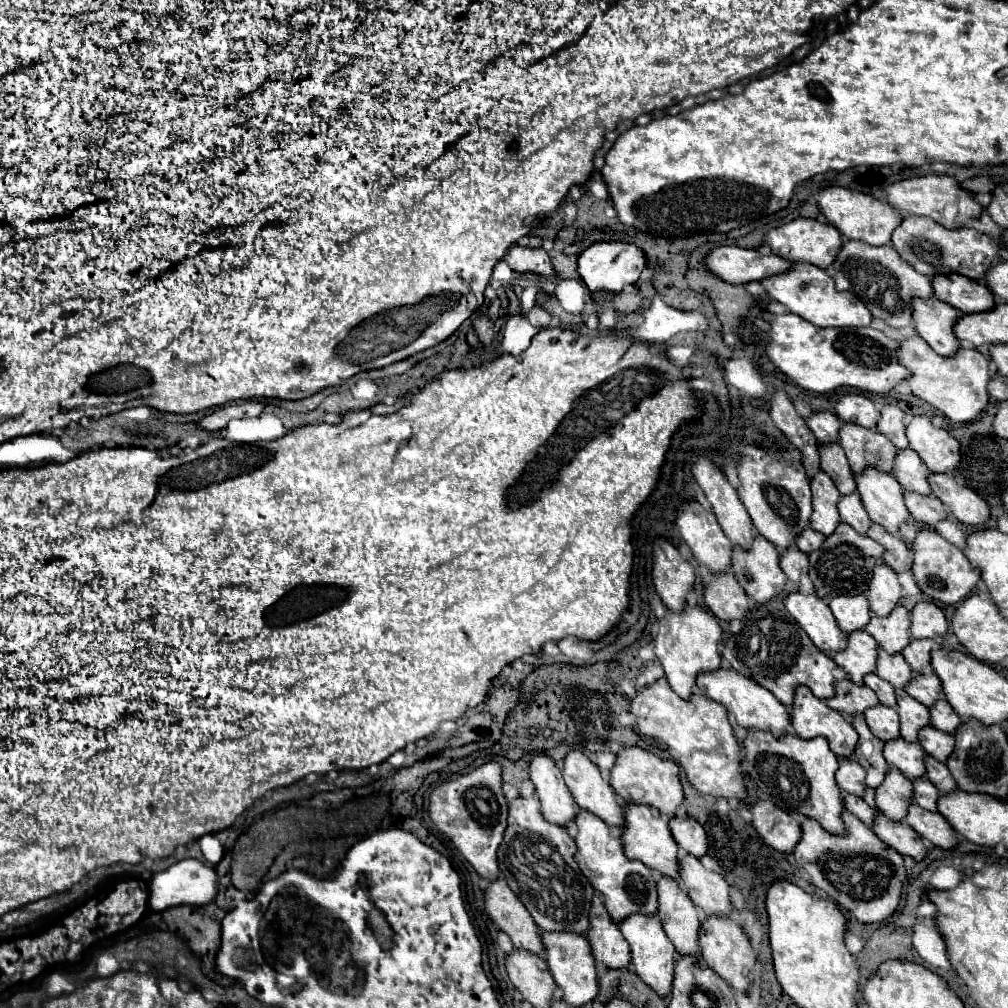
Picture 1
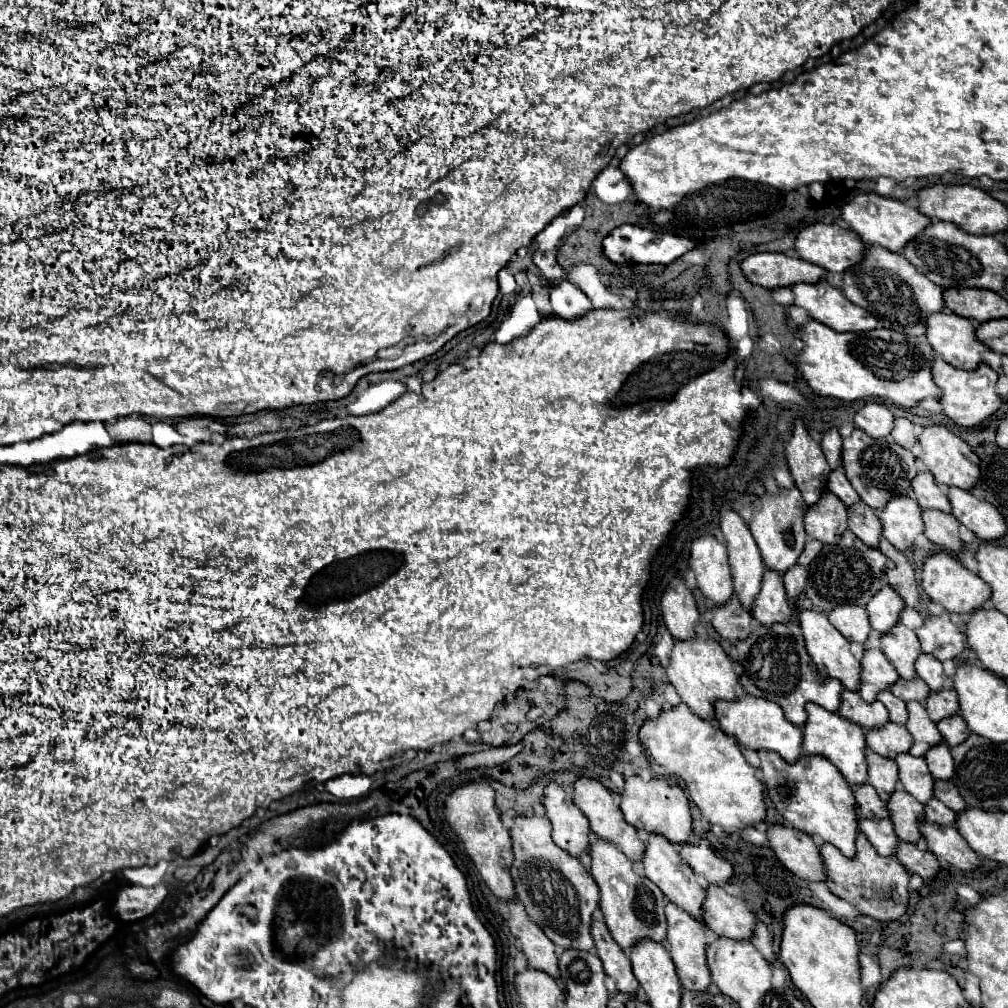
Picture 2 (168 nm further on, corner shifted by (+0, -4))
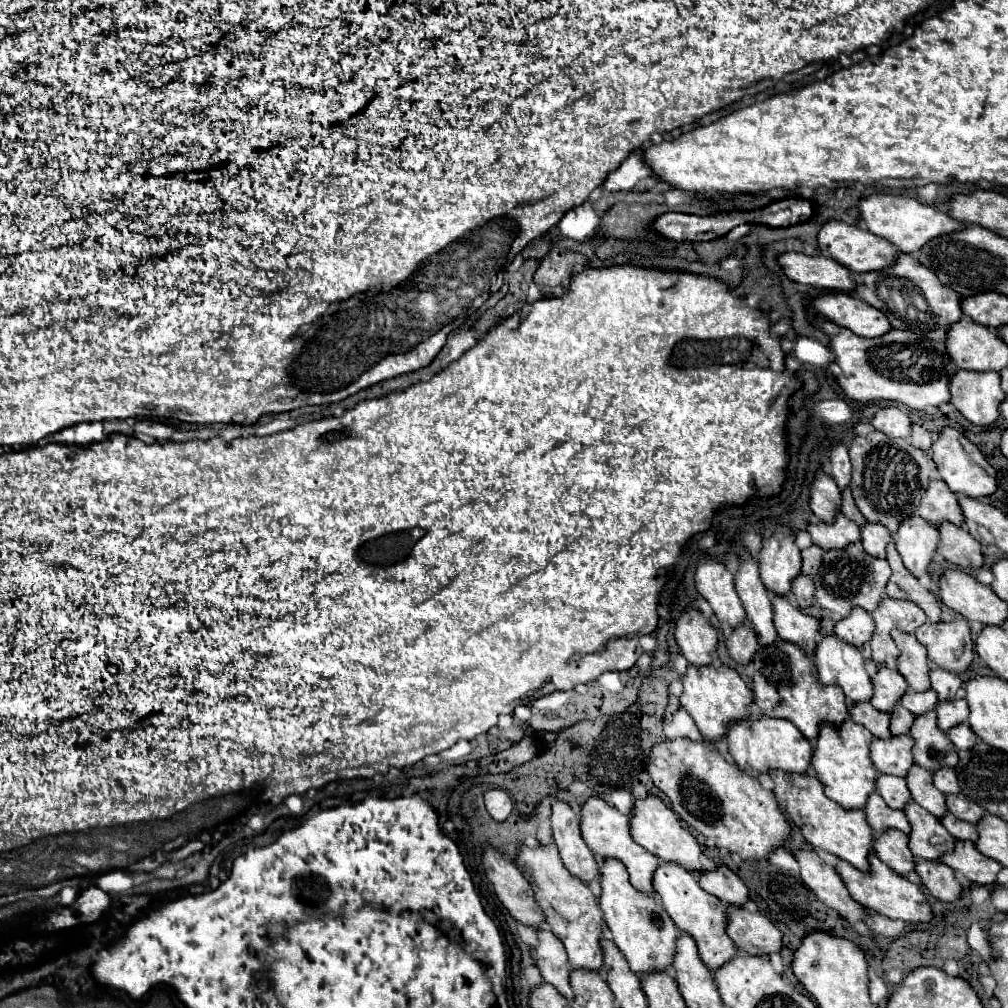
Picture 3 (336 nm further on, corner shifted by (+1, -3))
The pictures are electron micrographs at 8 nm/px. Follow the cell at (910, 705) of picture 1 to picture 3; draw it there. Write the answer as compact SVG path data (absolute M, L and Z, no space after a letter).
M935 711L917 715L909 735L915 739L913 759L917 765L923 765L927 771L935 771L939 769L939 765L957 765L957 749L955 745L951 745L949 737L937 727Z

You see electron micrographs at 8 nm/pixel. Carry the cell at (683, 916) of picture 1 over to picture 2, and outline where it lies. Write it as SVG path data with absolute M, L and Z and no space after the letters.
M670 902L666 904L666 918L668 918L668 950L672 956L672 962L676 966L680 984L684 990L694 990L694 992L704 992L710 990L712 978L710 978L710 968L706 964L706 928L694 920L690 914L680 910L678 906L672 906Z

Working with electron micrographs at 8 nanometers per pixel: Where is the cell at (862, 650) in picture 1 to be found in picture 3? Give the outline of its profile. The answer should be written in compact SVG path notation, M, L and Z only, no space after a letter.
M879 665L877 673L871 675L871 683L873 683L871 705L875 709L887 711L887 713L891 707L895 707L899 697L909 689L903 675L897 673L897 669L891 669L887 665Z

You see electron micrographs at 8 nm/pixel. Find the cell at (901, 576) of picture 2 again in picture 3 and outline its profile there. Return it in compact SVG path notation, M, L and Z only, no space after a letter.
M893 543L887 545L887 563L893 569L893 575L889 577L887 587L885 587L887 595L895 597L895 599L913 601L915 605L919 605L925 611L925 615L931 623L941 621L941 607L939 607L937 597L931 595L927 589L923 589L919 585L917 577L911 571L907 571L907 567L903 565L903 561L901 561Z

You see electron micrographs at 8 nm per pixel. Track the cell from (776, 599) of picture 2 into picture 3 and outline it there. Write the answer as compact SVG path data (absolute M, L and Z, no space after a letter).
M771 593L771 603L773 603L773 623L777 635L785 641L795 641L807 653L813 653L819 641L817 621L799 611L787 597Z

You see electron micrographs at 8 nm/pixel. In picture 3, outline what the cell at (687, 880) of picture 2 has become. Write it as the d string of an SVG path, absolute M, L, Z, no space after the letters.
M671 861L659 863L659 867L653 873L653 889L661 897L661 903L669 913L669 917L673 919L673 923L697 941L701 959L705 961L705 965L709 965L711 971L719 969L719 965L727 963L737 955L735 945L731 945L731 939L725 933L725 919L729 905L719 901L715 895L707 893L705 889L701 889L697 879L685 867L675 865Z

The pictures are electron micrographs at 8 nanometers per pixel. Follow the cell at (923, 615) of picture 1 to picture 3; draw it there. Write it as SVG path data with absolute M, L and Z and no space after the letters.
M965 619L923 623L915 637L927 649L929 659L945 671L963 673L973 661L973 641Z

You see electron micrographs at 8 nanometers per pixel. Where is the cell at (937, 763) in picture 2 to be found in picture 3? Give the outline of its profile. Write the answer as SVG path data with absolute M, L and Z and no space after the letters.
M941 767L937 771L933 771L933 785L941 791L941 793L959 793L959 785L957 785L957 775L953 769Z

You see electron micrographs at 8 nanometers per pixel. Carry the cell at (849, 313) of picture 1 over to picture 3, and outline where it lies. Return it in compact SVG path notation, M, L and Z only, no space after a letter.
M843 291L821 293L811 301L811 305L823 317L837 323L839 327L853 331L855 335L879 337L891 329L887 317L879 313L879 309L871 309L871 305L865 301L859 301L857 297L851 297Z

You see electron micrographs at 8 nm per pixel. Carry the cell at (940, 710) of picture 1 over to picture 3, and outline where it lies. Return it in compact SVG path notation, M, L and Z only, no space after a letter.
M961 723L961 725L955 725L947 731L947 737L951 739L951 743L959 749L971 749L971 745L975 745L977 737L975 733L971 733L969 725L967 723Z

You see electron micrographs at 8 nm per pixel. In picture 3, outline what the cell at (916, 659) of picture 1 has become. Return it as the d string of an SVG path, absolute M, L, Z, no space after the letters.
M939 667L929 669L929 679L931 679L931 687L939 695L939 701L955 699L957 689L961 687L961 679L957 679L957 675L953 675L945 669L939 669Z

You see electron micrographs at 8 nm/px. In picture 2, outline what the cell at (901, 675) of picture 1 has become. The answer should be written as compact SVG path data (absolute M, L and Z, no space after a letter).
M916 678L916 680L898 680L890 692L904 700L904 702L912 702L912 700L918 700L918 702L926 702L928 694L930 694L930 688L928 684L922 680L922 678Z

